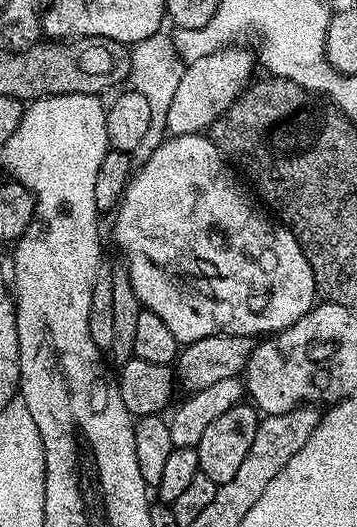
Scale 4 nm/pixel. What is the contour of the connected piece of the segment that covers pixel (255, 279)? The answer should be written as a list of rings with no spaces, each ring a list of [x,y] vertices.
[[[191,132],[185,136],[169,135],[167,139],[149,154],[148,161],[141,168],[139,165],[133,171],[132,180],[126,186],[124,196],[114,212],[116,225],[113,226],[112,232],[116,235],[116,244],[120,247],[121,254],[124,255],[123,263],[128,269],[128,277],[134,286],[134,294],[138,294],[141,305],[147,311],[158,314],[158,318],[162,318],[162,322],[166,322],[170,334],[174,334],[174,338],[179,340],[181,345],[192,344],[198,338],[210,338],[214,334],[238,334],[239,336],[264,338],[298,322],[298,318],[302,318],[313,308],[318,297],[314,274],[310,270],[310,262],[306,262],[306,254],[302,254],[302,246],[298,246],[296,235],[275,219],[267,220],[248,201],[249,193],[247,191],[244,193],[240,189],[241,181],[238,179],[237,173],[224,159],[216,143],[207,135]]]

